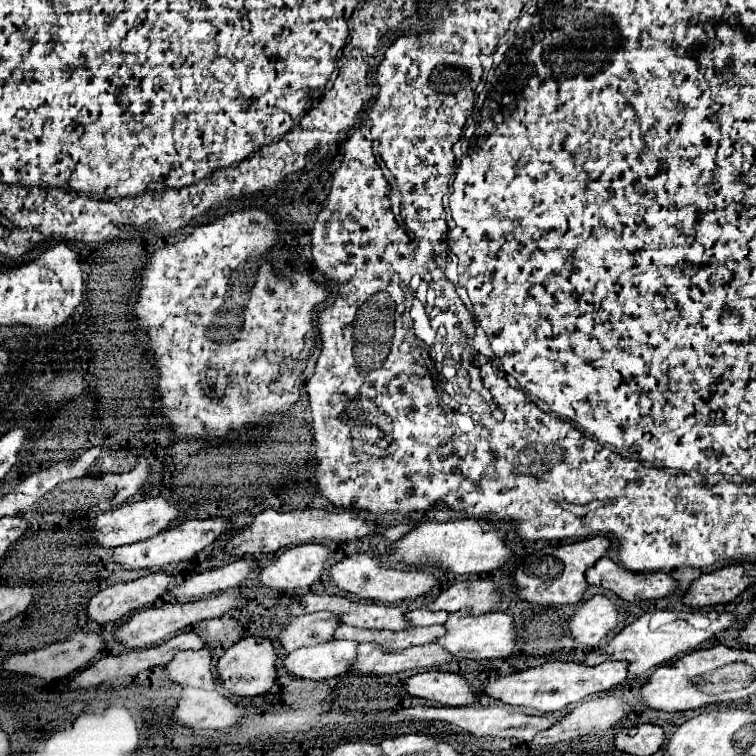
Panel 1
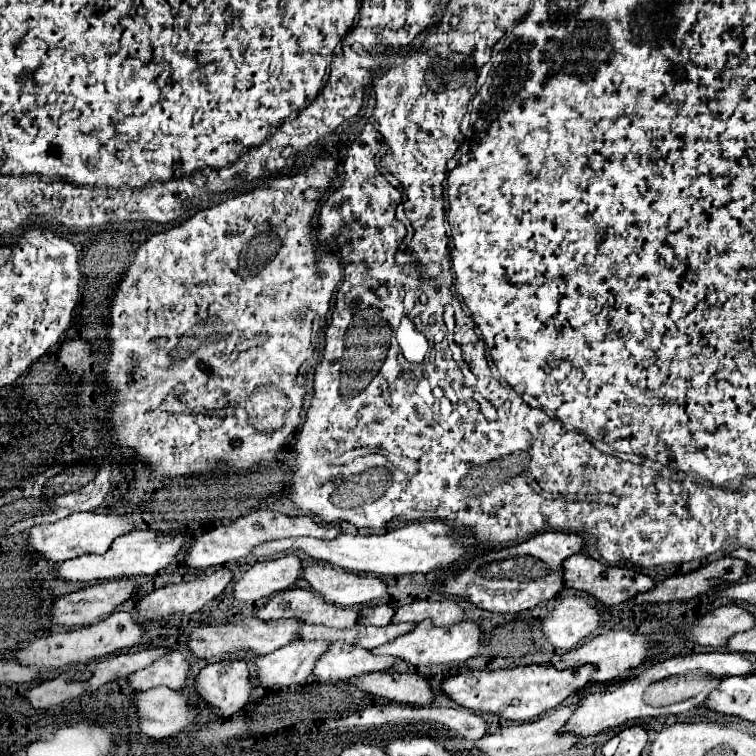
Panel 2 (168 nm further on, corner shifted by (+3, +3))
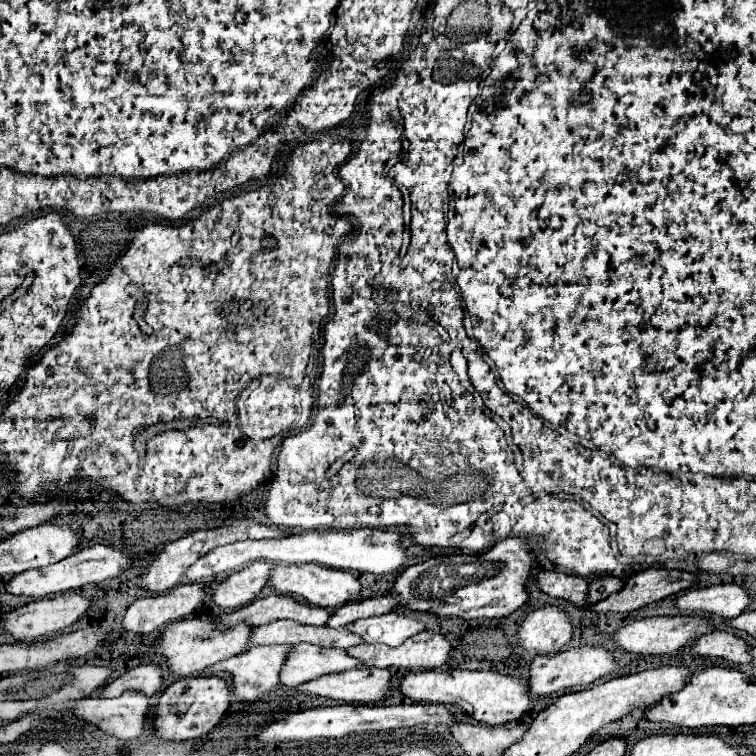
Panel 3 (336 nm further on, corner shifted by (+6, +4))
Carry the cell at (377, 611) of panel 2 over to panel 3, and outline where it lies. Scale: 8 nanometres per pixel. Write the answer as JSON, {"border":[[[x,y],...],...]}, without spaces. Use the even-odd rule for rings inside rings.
{"border":[[[505,539],[481,555],[449,555],[423,561],[407,567],[395,581],[393,589],[385,597],[371,597],[357,603],[343,605],[333,611],[329,627],[345,627],[351,621],[377,617],[389,613],[393,607],[403,605],[413,611],[431,611],[439,617],[507,617],[517,611],[529,599],[527,581],[531,575],[535,553],[527,539]]]}

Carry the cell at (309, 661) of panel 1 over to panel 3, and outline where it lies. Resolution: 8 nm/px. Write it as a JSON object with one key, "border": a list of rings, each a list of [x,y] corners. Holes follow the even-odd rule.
{"border":[[[291,645],[251,647],[241,655],[215,663],[211,671],[213,673],[225,671],[233,677],[235,695],[239,701],[255,701],[263,693],[279,685],[279,669],[283,669],[283,661],[287,659],[287,653],[291,649],[295,647]]]}

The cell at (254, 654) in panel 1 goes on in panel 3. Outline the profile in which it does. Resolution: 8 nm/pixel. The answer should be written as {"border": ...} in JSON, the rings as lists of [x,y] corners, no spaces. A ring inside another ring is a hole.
{"border":[[[183,677],[169,685],[161,695],[155,711],[157,735],[167,741],[185,741],[205,737],[227,713],[231,687],[223,677]]]}

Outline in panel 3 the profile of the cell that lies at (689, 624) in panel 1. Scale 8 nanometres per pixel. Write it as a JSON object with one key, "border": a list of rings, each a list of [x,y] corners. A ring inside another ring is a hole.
{"border":[[[599,645],[575,647],[575,649],[555,653],[555,655],[537,655],[529,669],[529,691],[533,695],[551,695],[561,689],[587,687],[587,685],[593,685],[597,679],[607,677],[613,669],[615,669],[613,653]]]}

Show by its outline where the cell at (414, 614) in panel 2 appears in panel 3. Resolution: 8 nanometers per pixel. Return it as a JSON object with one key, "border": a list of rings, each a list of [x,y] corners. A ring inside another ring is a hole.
{"border":[[[391,611],[381,617],[359,619],[347,625],[349,631],[357,633],[365,643],[383,643],[383,645],[401,645],[411,635],[425,631],[425,623],[419,619],[411,619],[405,613]]]}

